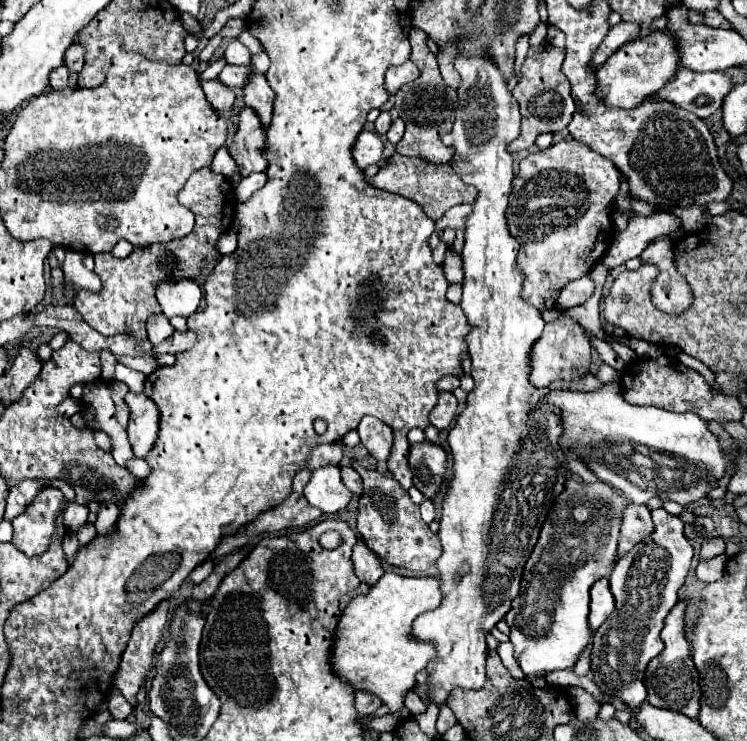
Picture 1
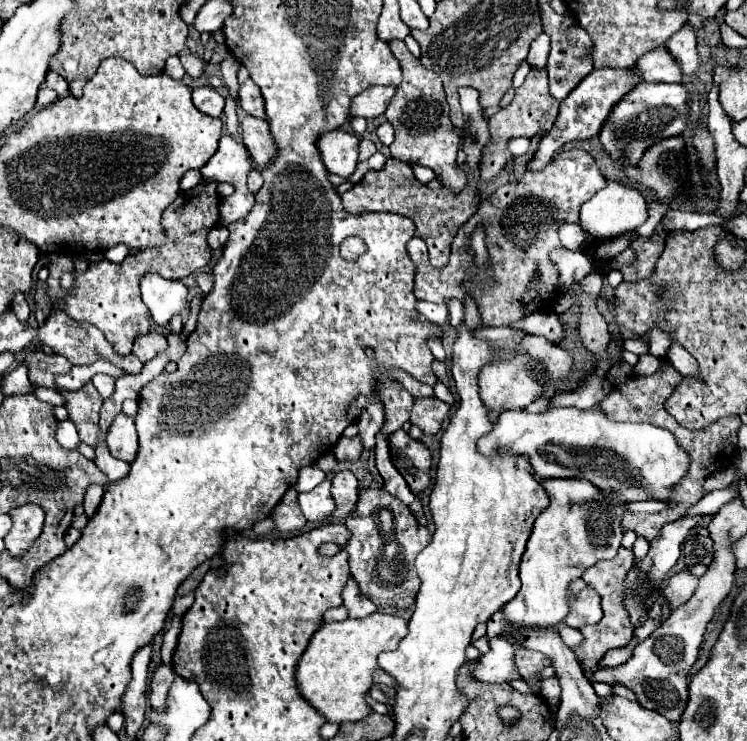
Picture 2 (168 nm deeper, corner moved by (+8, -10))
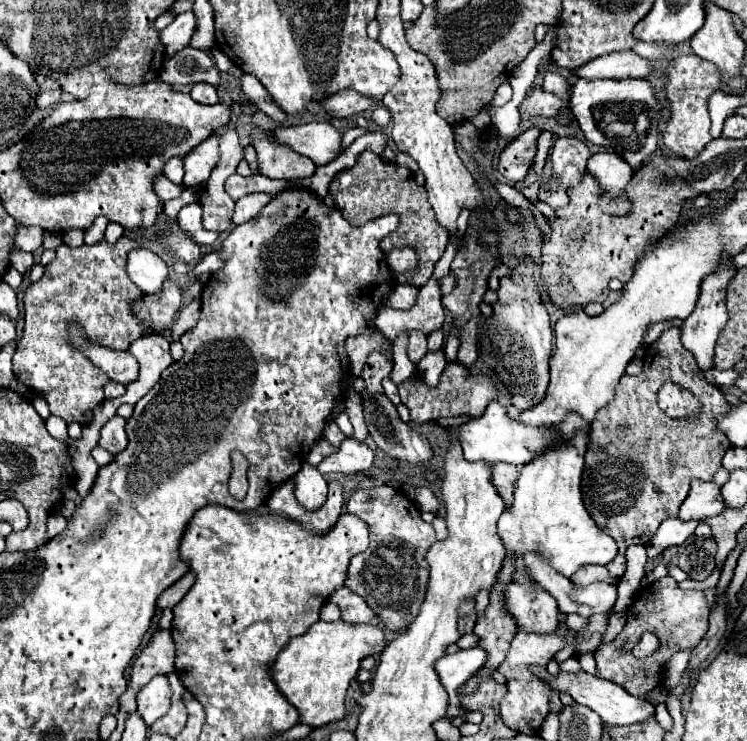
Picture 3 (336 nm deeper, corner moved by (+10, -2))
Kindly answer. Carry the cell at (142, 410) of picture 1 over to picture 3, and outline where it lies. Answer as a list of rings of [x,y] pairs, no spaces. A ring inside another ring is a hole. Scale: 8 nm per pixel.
[[[113,416],[103,428],[99,446],[109,450],[111,454],[119,454],[127,448],[127,432],[125,432],[125,420],[121,416]]]

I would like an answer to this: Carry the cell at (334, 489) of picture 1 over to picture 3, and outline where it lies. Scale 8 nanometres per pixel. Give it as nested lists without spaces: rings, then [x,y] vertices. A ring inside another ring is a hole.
[[[303,464],[295,474],[295,496],[307,510],[317,510],[327,498],[327,482],[311,464]]]

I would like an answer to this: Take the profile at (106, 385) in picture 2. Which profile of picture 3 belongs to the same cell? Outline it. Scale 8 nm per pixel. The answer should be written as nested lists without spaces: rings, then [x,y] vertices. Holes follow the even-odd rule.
[[[109,380],[103,390],[105,390],[105,398],[107,398],[107,400],[109,400],[109,398],[119,398],[119,396],[125,394],[125,386],[119,384],[119,382],[113,382],[113,380]]]

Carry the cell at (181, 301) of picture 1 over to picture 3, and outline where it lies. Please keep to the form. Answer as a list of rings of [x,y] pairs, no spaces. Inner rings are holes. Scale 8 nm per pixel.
[[[147,248],[133,250],[127,262],[127,274],[143,294],[159,294],[163,282],[169,278],[167,264]]]

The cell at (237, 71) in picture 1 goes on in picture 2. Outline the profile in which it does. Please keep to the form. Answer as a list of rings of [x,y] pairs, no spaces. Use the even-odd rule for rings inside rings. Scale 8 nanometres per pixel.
[[[247,80],[245,84],[241,84],[241,88],[239,88],[239,106],[245,110],[245,114],[267,120],[261,90],[253,80]]]

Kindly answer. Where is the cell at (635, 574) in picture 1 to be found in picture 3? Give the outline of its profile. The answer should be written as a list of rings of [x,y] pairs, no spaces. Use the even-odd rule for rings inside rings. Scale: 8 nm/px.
[[[693,480],[689,496],[679,508],[677,518],[679,520],[701,520],[707,516],[715,516],[723,512],[725,504],[721,502],[721,492],[713,482],[701,482]]]

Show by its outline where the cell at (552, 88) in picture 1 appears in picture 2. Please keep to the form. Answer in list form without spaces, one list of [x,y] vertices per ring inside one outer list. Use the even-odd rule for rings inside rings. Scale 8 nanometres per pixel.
[[[531,68],[531,72],[525,78],[525,84],[515,90],[515,98],[513,102],[499,110],[495,116],[489,118],[489,142],[487,142],[487,154],[483,154],[483,166],[481,166],[481,182],[489,182],[495,174],[499,174],[499,170],[513,158],[511,152],[507,150],[507,140],[513,136],[525,136],[525,138],[533,138],[537,134],[545,134],[547,130],[551,130],[557,114],[559,114],[559,102],[551,98],[549,94],[549,84],[547,84],[547,70],[537,70]]]

